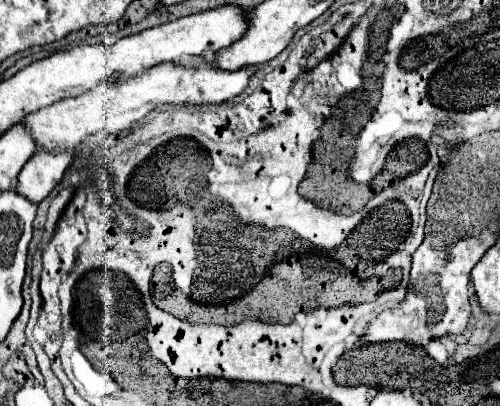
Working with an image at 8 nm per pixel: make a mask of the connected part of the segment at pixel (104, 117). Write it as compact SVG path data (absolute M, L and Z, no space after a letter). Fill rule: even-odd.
M194 56L188 64L160 64L144 72L142 76L118 80L114 84L100 84L92 92L84 92L76 98L60 100L48 108L42 108L22 120L24 128L30 128L30 136L44 152L62 152L62 148L76 148L86 136L106 130L120 132L130 128L134 122L144 118L160 104L220 104L238 96L254 68L240 68L236 72L222 72L206 62L202 56ZM110 124L110 126L102 126Z

